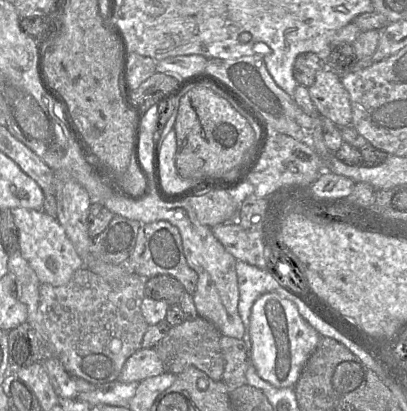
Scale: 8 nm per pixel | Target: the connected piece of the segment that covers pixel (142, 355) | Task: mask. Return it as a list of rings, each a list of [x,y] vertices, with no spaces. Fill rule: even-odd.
[[[141,348],[127,359],[117,380],[124,383],[141,382],[164,372],[164,365],[155,348]]]

